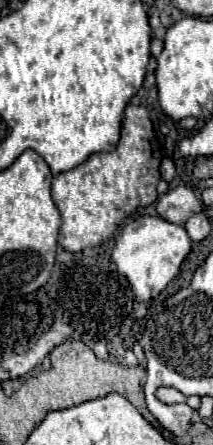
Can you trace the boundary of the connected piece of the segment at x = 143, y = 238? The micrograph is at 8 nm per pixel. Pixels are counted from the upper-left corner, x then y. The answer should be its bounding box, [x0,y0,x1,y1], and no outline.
[111,215,191,301]

